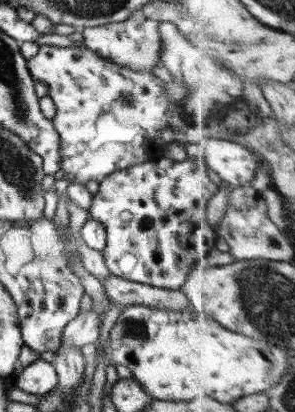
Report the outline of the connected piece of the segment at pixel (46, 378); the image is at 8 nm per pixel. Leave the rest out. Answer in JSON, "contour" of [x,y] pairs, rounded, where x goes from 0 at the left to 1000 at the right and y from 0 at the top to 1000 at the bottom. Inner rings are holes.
{"contour":[[[132,869],[105,879],[92,891],[81,891],[78,903],[58,915],[54,937],[71,949],[153,961],[193,932],[197,910],[183,883]]]}

